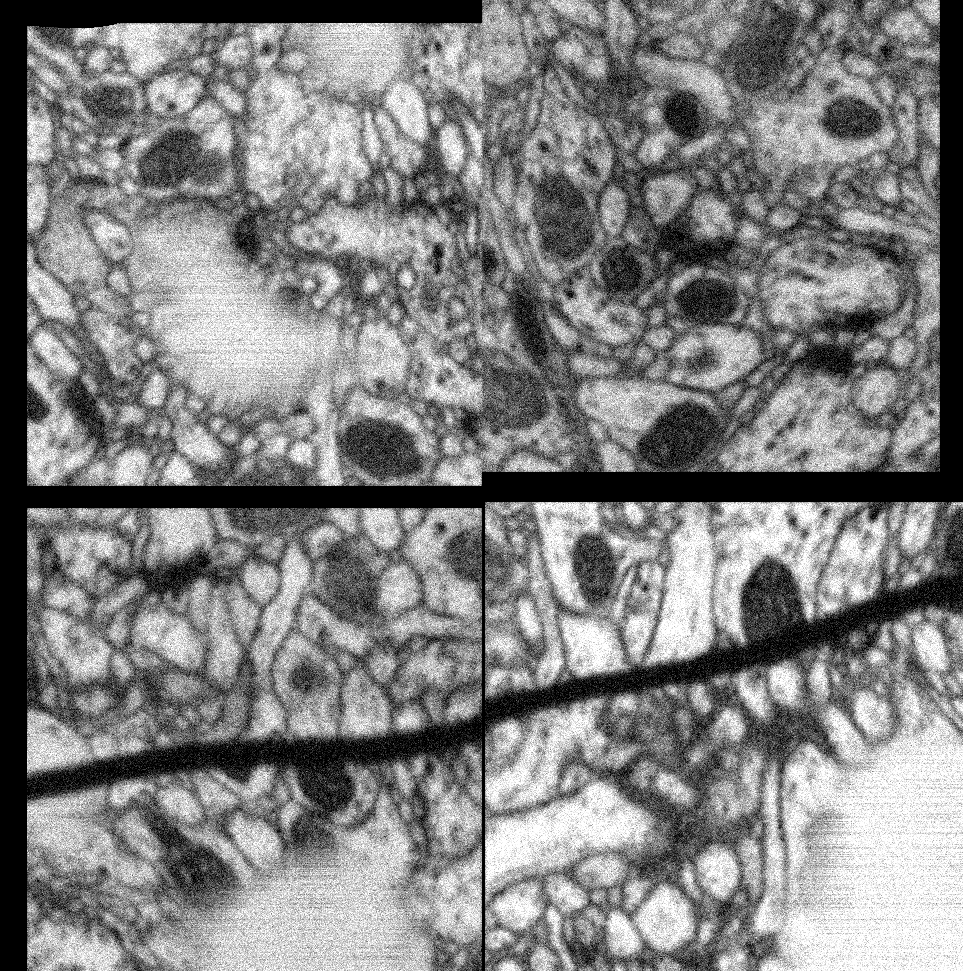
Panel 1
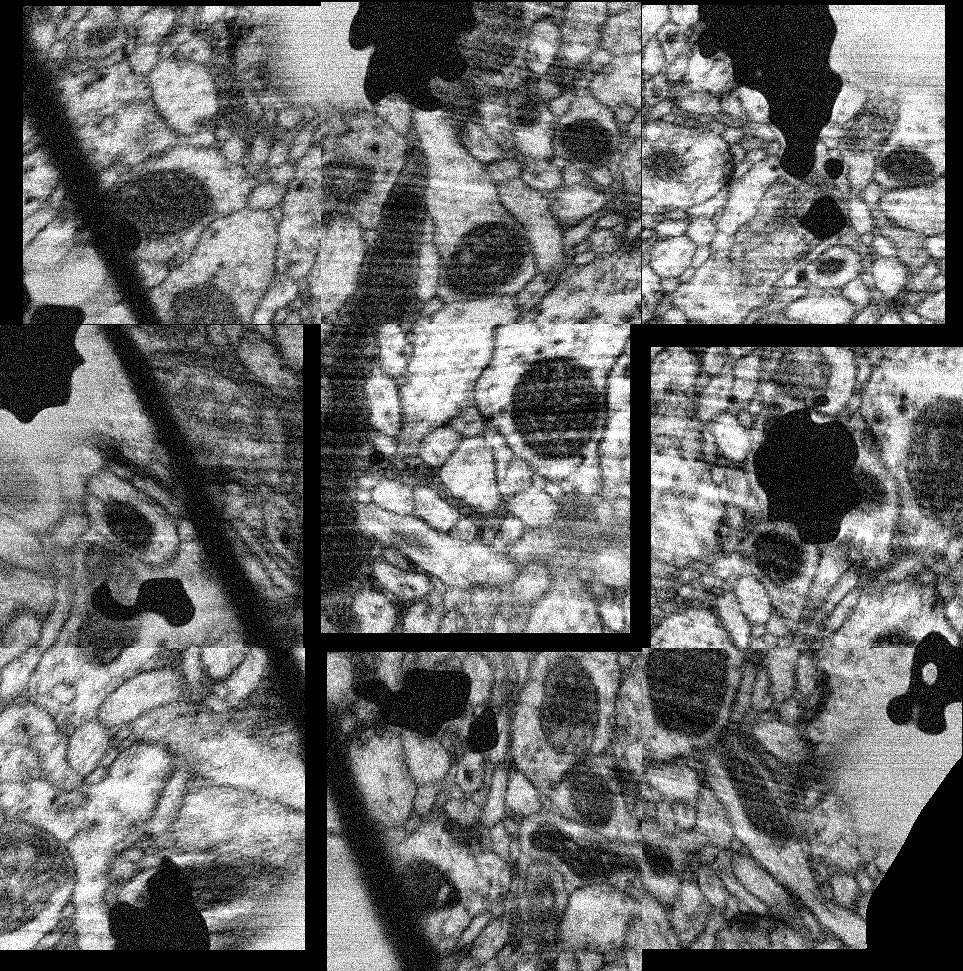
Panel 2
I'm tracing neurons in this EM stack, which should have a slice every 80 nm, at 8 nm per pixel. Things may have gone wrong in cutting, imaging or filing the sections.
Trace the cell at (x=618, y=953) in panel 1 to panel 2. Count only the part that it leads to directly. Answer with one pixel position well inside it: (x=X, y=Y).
(x=423, y=761)

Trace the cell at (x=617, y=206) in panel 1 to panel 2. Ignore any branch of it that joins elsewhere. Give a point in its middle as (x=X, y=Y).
(x=544, y=39)

